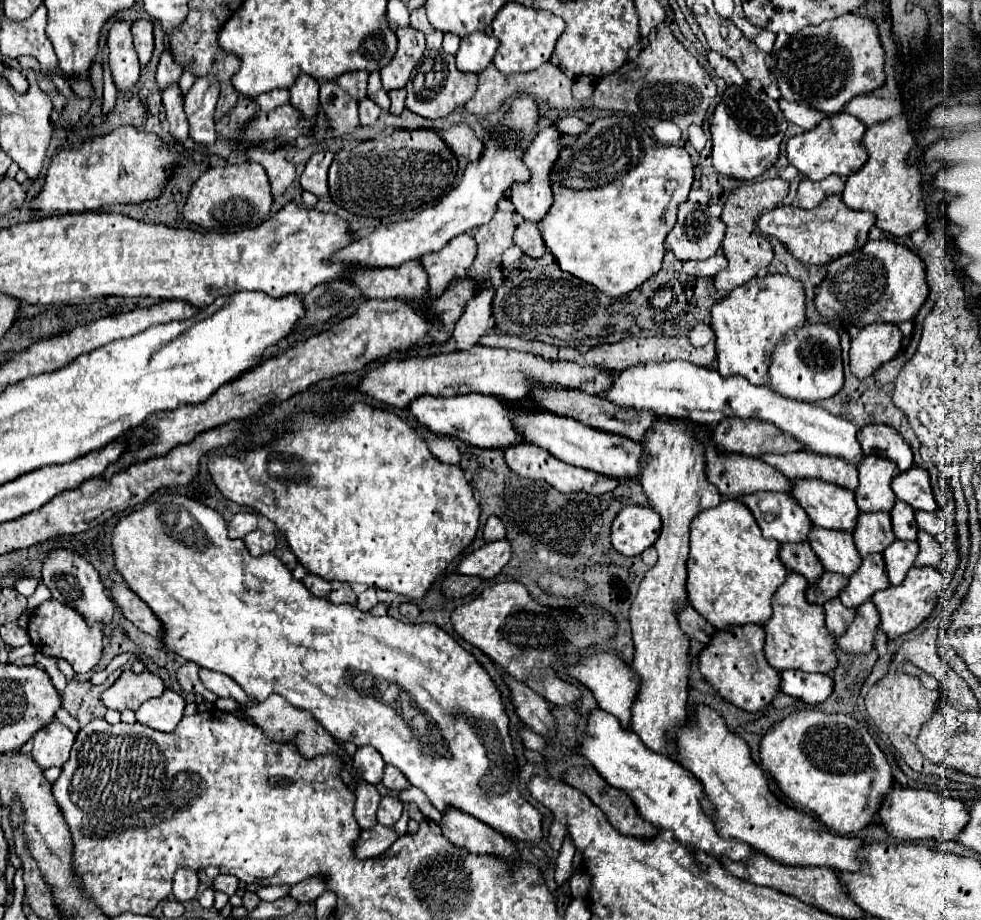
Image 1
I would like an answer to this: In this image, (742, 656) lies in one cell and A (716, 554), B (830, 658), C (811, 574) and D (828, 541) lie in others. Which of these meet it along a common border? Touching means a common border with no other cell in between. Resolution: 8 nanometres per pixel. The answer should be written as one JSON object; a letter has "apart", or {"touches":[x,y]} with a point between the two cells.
{"A":{"touches":[739,626]},"B":{"touches":[764,653]},"C":"apart","D":"apart"}

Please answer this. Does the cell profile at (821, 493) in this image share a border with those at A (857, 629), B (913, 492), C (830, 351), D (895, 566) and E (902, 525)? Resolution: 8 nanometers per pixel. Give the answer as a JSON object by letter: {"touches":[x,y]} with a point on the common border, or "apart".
{"A":"apart","B":"apart","C":"apart","D":"apart","E":"apart"}

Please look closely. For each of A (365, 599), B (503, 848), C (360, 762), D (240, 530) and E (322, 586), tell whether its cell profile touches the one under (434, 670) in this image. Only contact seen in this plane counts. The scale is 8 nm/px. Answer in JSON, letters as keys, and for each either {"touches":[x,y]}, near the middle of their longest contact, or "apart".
{"A":{"touches":[361,610]},"B":{"touches":[478,819]},"C":{"touches":[376,749]},"D":{"touches":[228,534]},"E":{"touches":[312,592]}}

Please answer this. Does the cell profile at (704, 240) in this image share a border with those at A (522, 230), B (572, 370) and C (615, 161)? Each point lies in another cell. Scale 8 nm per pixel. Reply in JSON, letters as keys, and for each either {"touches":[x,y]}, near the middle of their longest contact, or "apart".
{"A":"apart","B":"apart","C":{"touches":[672,224]}}

